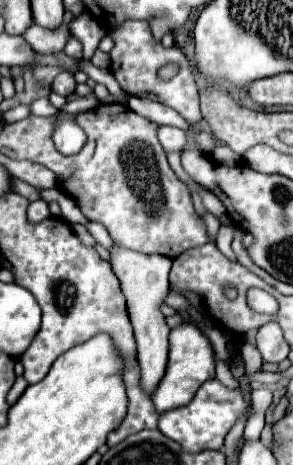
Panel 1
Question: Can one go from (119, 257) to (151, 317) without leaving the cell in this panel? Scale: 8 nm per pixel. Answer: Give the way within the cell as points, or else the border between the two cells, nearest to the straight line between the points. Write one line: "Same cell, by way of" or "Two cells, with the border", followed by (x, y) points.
Same cell, by way of (144, 301)

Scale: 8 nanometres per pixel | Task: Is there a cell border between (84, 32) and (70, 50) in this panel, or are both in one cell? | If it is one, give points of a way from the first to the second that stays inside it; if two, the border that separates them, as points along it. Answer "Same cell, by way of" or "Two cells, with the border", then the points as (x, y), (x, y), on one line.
Two cells, with the border (72, 35), (75, 36), (75, 38), (77, 38), (77, 40), (81, 42), (81, 44), (83, 44), (84, 59)

